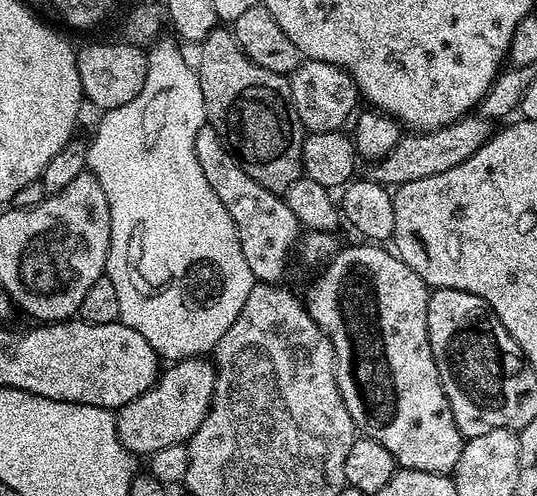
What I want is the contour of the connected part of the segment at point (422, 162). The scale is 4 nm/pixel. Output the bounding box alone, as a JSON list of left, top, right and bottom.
[370,114,493,186]

